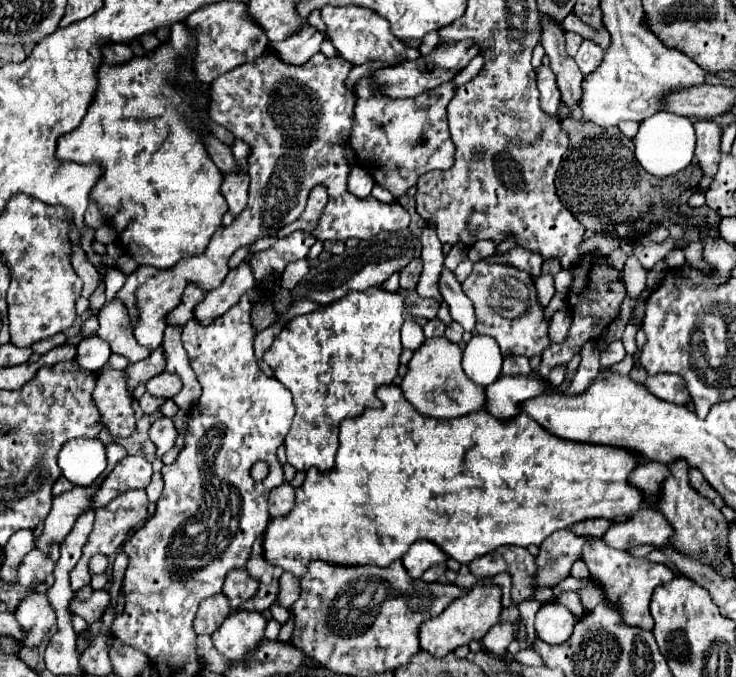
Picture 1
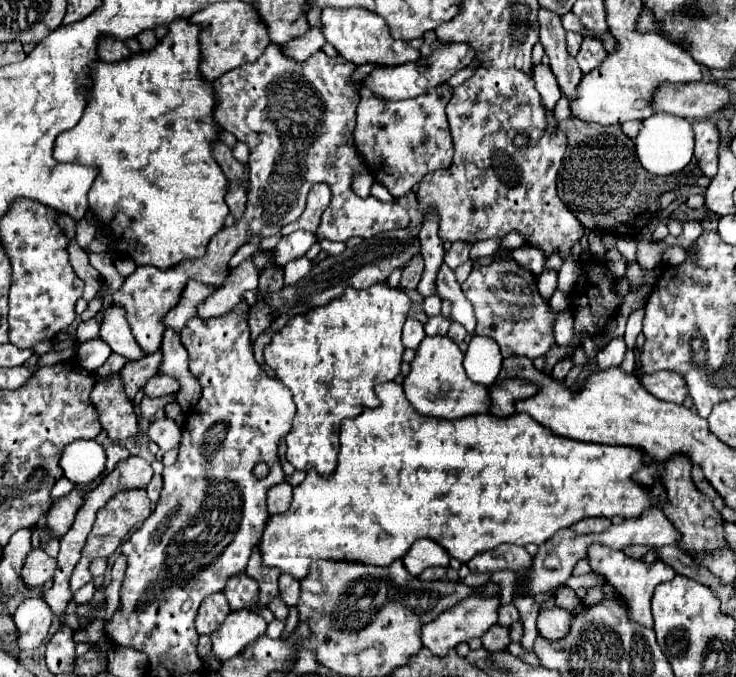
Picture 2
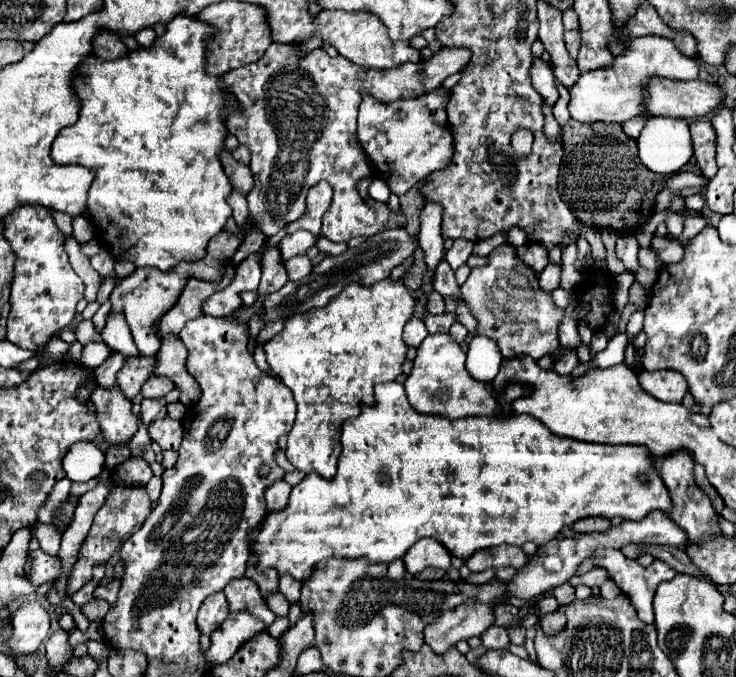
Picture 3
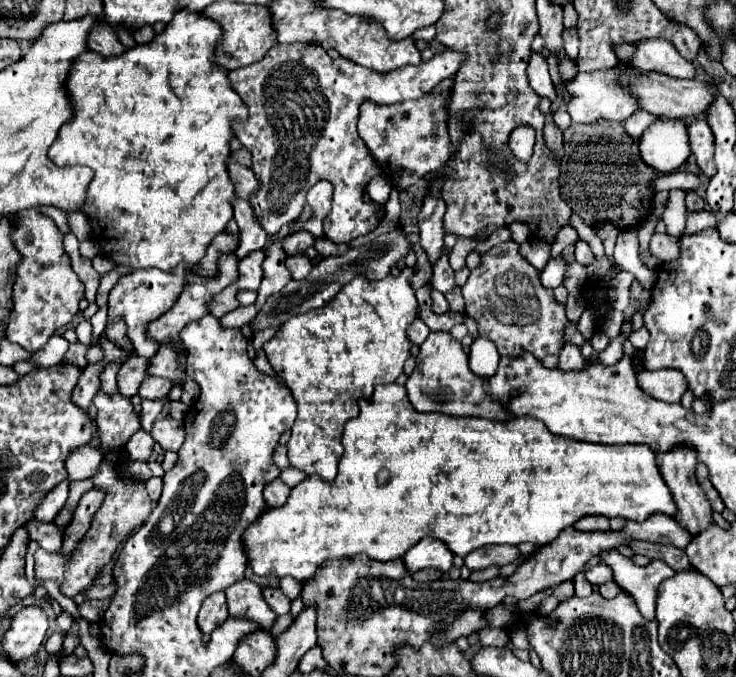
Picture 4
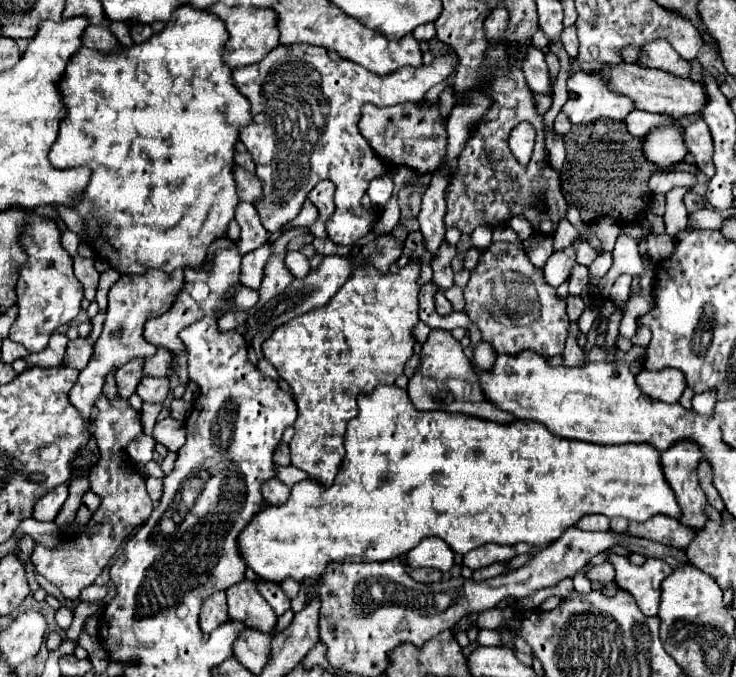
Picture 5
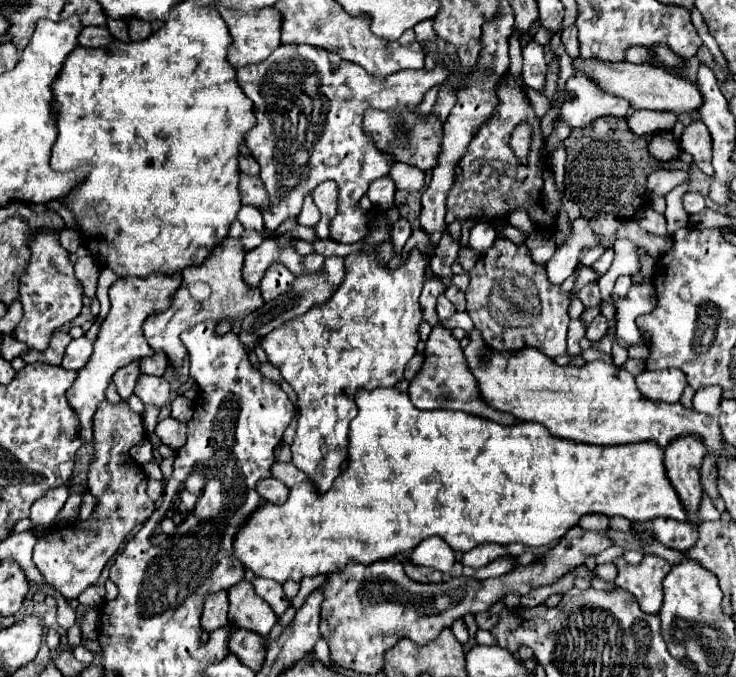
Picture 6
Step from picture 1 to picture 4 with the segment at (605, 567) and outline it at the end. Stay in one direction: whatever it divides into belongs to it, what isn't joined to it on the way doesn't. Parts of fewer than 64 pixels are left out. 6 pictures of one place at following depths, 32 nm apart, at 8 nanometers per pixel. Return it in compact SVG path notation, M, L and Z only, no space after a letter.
M604 550L598 556L600 562L612 570L614 582L634 598L640 614L646 620L654 620L658 586L662 580L672 578L676 572L662 560L652 560L648 566L636 566L618 550Z

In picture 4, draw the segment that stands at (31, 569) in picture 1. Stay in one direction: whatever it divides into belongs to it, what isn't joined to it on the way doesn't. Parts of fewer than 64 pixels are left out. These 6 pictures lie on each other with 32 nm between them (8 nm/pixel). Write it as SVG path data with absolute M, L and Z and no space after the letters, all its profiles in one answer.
M104 460L100 464L100 472L92 480L96 482L96 486L106 490L106 498L104 498L104 504L100 506L100 510L94 514L92 526L86 532L86 536L82 538L82 542L78 544L72 560L68 562L58 552L50 554L42 548L38 548L34 552L34 560L36 560L34 574L38 574L38 578L52 578L54 582L58 582L64 596L76 596L80 590L84 590L96 578L96 572L112 560L116 548L134 530L138 530L146 522L148 514L152 512L152 500L148 498L146 486L136 480L124 480L120 476L118 468L114 464L110 464L108 460Z

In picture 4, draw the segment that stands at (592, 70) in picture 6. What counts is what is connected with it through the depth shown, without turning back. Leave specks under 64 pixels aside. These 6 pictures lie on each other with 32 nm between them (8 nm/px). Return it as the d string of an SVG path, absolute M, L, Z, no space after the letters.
M648 72L642 76L636 76L636 84L630 86L632 92L640 98L640 108L660 116L660 118L690 118L706 114L714 100L714 90L710 84L700 80L676 80L670 76L662 76L656 72Z

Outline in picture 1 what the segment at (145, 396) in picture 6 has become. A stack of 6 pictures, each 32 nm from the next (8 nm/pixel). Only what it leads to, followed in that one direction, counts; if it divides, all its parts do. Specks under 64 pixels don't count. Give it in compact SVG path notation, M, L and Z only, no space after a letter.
M162 372L146 382L146 390L158 398L174 398L182 390L182 380L172 372Z

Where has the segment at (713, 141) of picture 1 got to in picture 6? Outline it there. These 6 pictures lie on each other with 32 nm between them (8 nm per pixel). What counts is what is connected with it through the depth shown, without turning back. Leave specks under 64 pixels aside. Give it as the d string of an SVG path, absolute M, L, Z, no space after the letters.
M694 120L682 134L682 148L692 154L694 164L708 176L714 174L712 168L712 138L702 120Z

